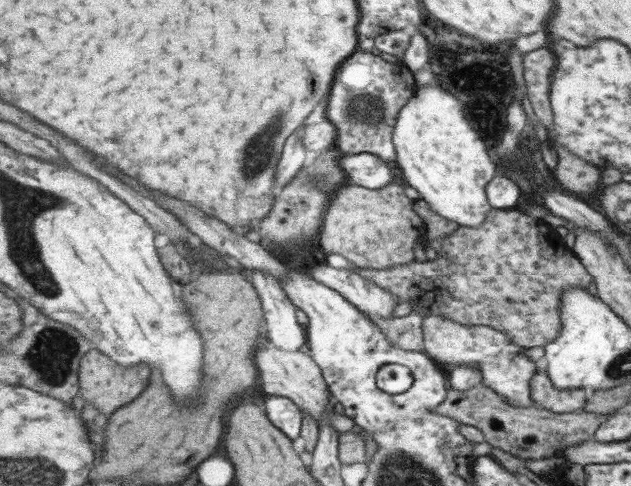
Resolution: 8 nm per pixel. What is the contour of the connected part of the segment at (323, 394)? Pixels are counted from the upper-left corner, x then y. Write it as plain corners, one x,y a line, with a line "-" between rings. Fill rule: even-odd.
267,340
267,346
262,348
256,361
258,361
258,371
263,394
268,393
288,398
297,407
298,411
312,416
317,425
320,424
320,420
328,420
332,430
336,430
338,433
350,431
352,422
350,422
350,418
346,418
346,415
332,411
332,415
324,418
322,412
326,412
326,404
328,404
325,380
322,380
317,364
309,358
308,354
300,353
299,351
288,353
277,350

